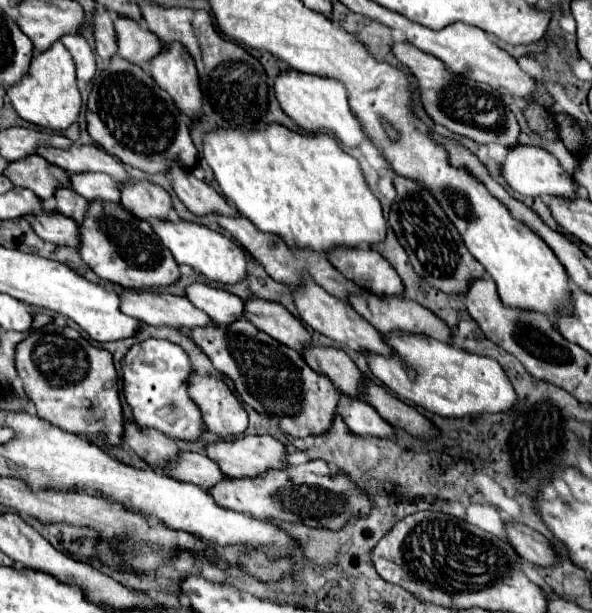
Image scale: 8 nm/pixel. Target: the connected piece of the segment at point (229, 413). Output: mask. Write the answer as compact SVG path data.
M194 372L190 378L188 394L202 410L206 430L220 438L238 436L246 430L248 414L232 390L222 382L222 378L198 376Z

